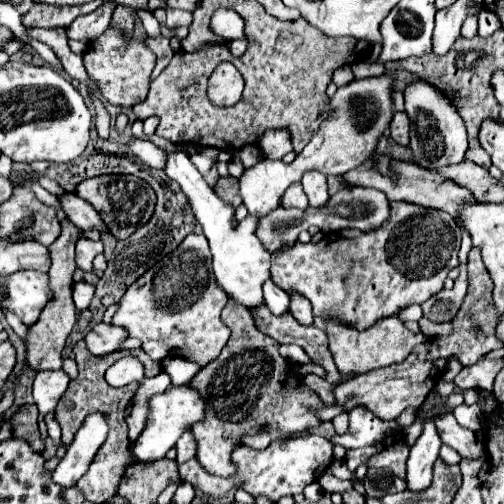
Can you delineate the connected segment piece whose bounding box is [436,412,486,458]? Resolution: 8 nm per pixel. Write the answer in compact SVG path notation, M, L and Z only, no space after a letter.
M452 412L440 416L440 420L436 420L436 430L440 432L440 438L444 444L448 444L450 448L454 448L462 458L482 458L486 456L486 446L478 444L474 438L474 432L468 432L466 428L462 428L456 418L452 416Z

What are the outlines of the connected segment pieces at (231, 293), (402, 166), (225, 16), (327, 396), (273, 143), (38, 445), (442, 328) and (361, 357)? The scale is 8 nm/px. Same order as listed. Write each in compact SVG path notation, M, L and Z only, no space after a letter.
M170 152L164 172L180 184L180 188L186 194L188 204L190 204L196 220L200 222L200 226L204 230L204 236L210 242L210 250L212 250L212 256L214 256L212 270L214 270L214 276L216 276L216 284L236 304L240 304L248 310L260 308L260 304L264 304L262 284L270 278L270 254L264 252L264 246L254 236L254 230L256 230L256 224L258 224L256 216L248 214L246 216L246 226L234 226L232 224L234 222L234 212L236 212L234 206L230 202L220 200L214 194L214 190L206 184L206 180L196 170L196 166L190 162L186 152L174 152L174 154Z
M370 158L368 162L364 162L362 166L346 172L342 178L346 184L350 186L370 186L370 188L376 188L376 190L382 190L388 200L396 200L396 202L410 202L410 204L418 204L418 206L426 206L426 208L436 208L436 210L444 210L448 212L450 216L454 218L460 218L460 212L464 208L464 204L476 204L472 192L468 192L466 188L462 186L456 186L452 180L436 174L436 172L428 172L424 168L418 168L416 164L412 162L398 162L394 168L398 172L398 182L394 182L392 178L388 176L382 176L378 174L374 168L372 168L372 162L374 158Z
M220 8L214 12L212 20L210 20L210 28L212 32L222 38L224 42L232 42L236 39L246 39L244 32L244 20L238 12L230 10L230 8Z
M310 374L310 376L306 376L306 378L302 380L302 384L304 384L306 388L310 388L312 392L316 392L316 396L320 396L320 400L324 400L324 404L332 406L332 402L334 402L332 388L334 388L334 386L332 386L332 384L328 384L324 378Z
M268 130L260 142L262 142L260 146L268 158L282 158L294 150L288 130Z
M24 406L16 416L12 416L12 426L14 426L14 436L24 438L36 452L42 452L42 440L38 432L38 422L36 422L36 406Z
M420 318L418 326L420 326L420 332L428 338L430 336L440 336L440 334L450 334L450 330L452 330L450 322L448 324L438 324L438 322L430 322L428 318Z
M396 316L382 318L366 330L356 330L338 322L326 322L326 334L330 340L330 352L334 356L334 362L344 376L360 376L378 368L386 368L390 364L398 364L408 358L416 344L426 340L422 334L410 332Z

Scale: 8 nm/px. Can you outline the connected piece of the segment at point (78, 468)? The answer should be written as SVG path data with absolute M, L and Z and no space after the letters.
M88 414L80 430L76 432L76 440L68 446L66 456L58 464L58 468L52 472L52 478L62 488L74 486L86 472L90 462L94 460L96 452L104 444L108 436L108 424L104 414Z

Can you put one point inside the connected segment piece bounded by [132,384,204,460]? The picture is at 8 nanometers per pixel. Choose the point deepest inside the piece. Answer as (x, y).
(174, 412)

